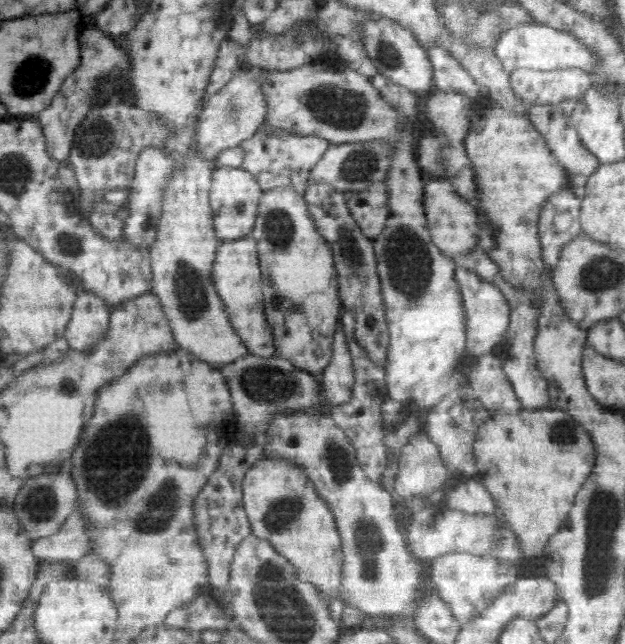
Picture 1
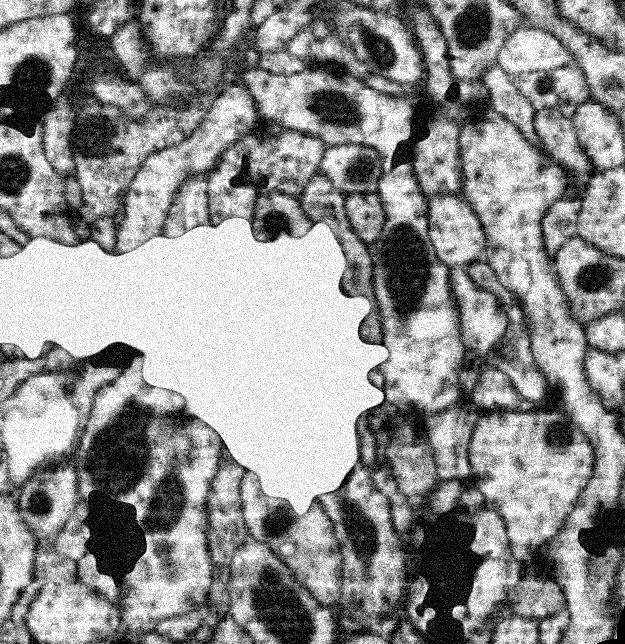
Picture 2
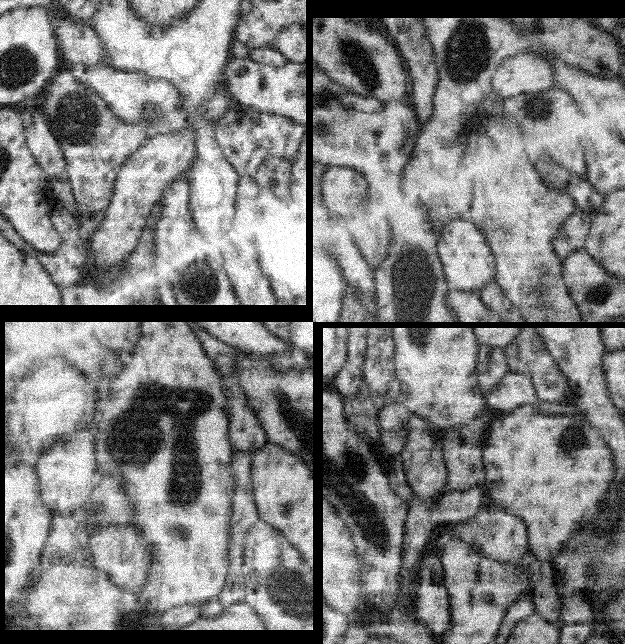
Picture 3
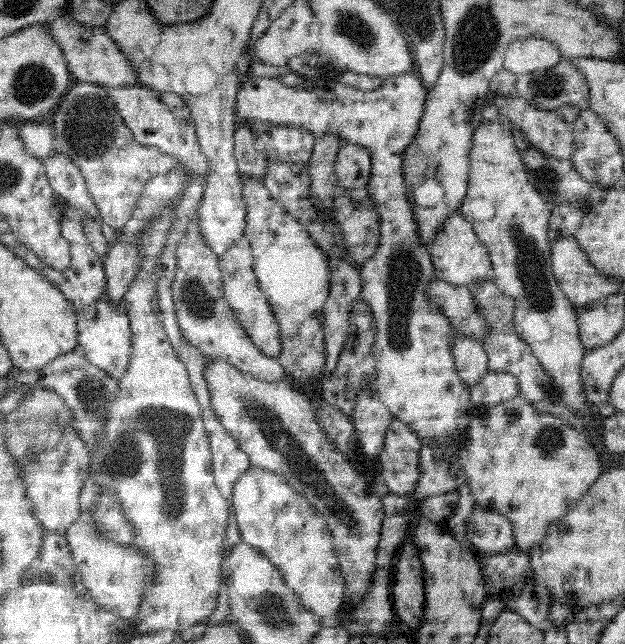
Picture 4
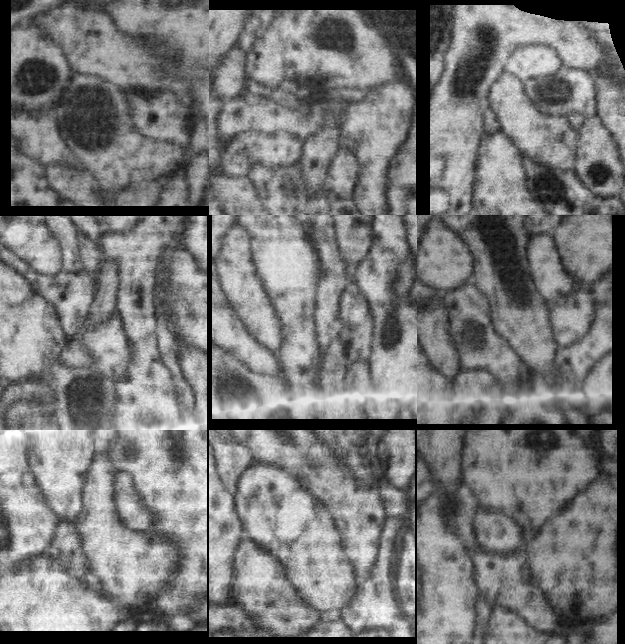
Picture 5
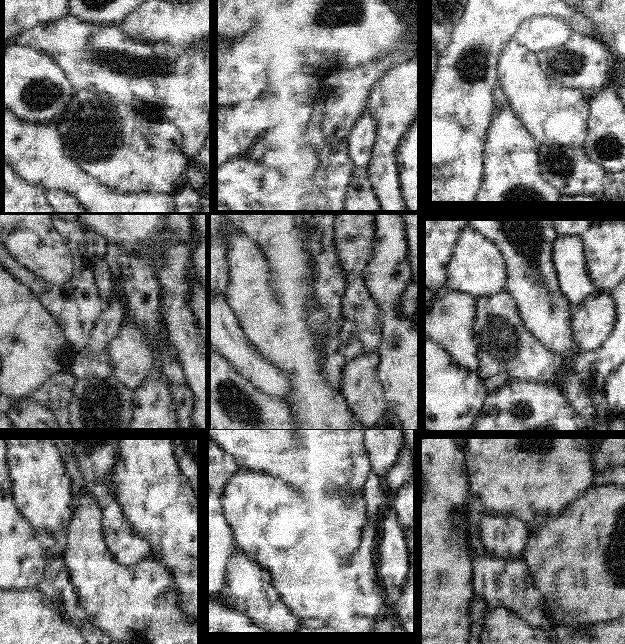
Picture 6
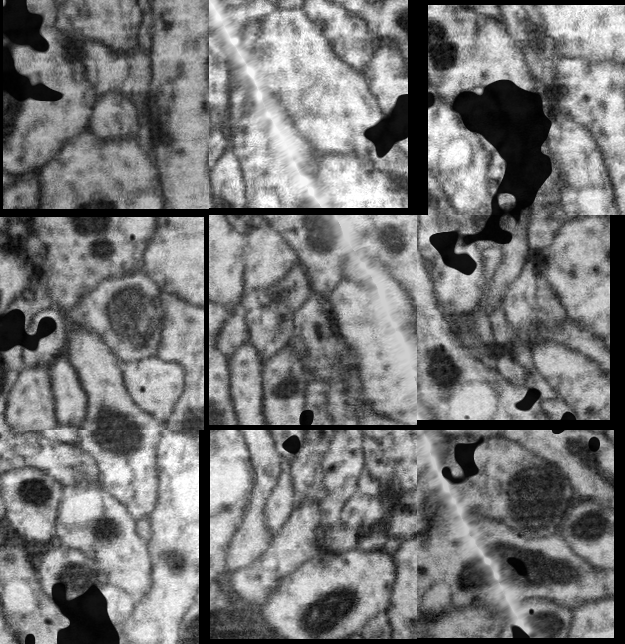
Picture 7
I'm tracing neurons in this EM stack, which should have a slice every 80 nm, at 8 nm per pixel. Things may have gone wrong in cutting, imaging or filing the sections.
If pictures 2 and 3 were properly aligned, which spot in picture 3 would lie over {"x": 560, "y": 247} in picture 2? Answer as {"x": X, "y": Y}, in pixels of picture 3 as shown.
{"x": 569, "y": 261}

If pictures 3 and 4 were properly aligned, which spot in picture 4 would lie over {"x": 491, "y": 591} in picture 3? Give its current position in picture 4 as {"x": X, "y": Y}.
{"x": 473, "y": 589}

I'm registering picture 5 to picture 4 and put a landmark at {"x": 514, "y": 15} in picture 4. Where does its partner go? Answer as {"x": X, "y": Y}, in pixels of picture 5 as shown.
{"x": 518, "y": 21}

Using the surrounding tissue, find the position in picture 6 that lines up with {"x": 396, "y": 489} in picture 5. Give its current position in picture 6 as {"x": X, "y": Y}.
{"x": 383, "y": 475}

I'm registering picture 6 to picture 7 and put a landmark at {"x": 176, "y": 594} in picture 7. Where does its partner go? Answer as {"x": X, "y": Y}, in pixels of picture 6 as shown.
{"x": 472, "y": 38}

